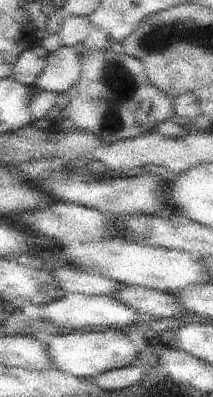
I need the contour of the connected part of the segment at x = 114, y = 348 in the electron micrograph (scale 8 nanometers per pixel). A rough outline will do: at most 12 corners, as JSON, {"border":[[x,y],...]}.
{"border":[[122,329],[50,336],[58,369],[76,377],[139,364]]}

